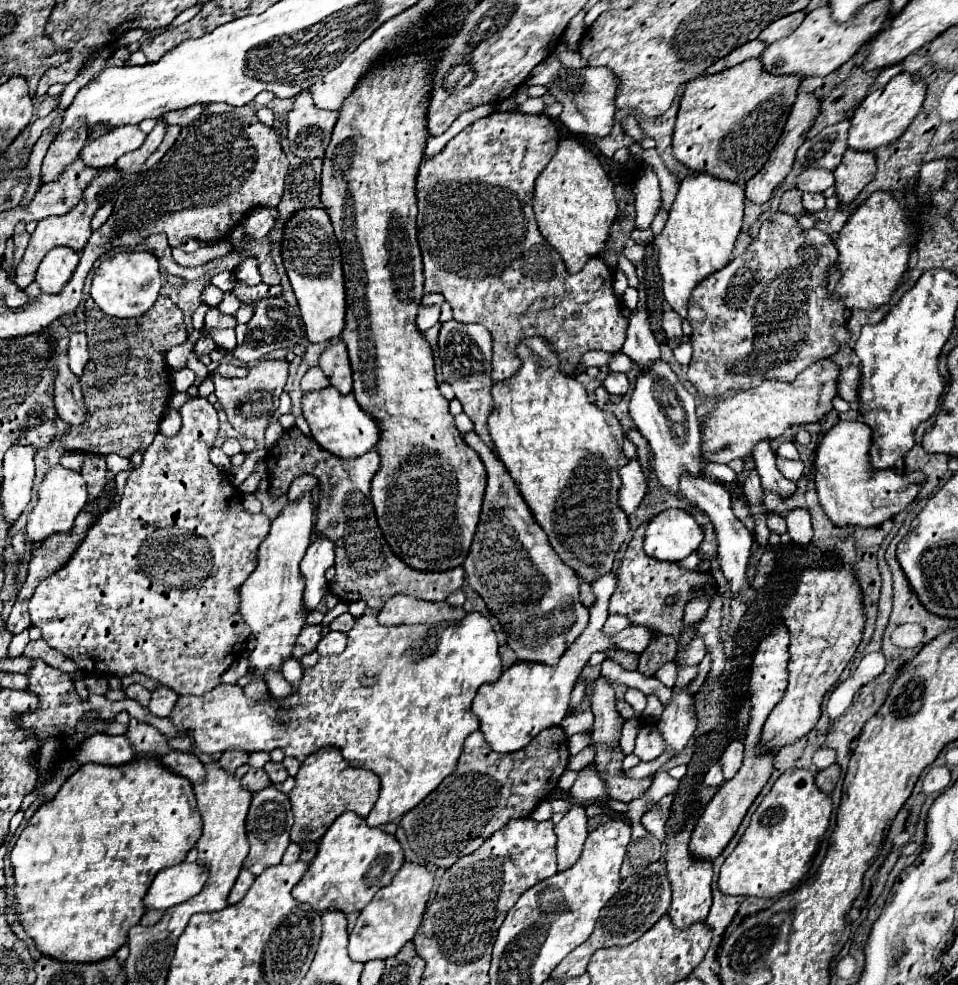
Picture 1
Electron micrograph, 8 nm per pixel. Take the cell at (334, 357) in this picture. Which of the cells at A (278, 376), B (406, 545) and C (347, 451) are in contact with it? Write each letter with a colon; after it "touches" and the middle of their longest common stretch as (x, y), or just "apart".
A: apart
B: touches (349, 362)
C: touches (338, 391)

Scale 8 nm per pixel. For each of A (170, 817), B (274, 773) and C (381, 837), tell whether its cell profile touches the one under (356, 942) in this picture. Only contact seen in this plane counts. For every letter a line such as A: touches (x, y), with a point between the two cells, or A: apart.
A: apart
B: apart
C: touches (383, 886)

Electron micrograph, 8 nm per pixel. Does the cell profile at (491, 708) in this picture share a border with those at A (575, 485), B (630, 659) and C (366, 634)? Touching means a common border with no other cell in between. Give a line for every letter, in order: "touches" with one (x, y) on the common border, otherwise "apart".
A: touches (600, 574)
B: touches (623, 649)
C: touches (475, 694)

